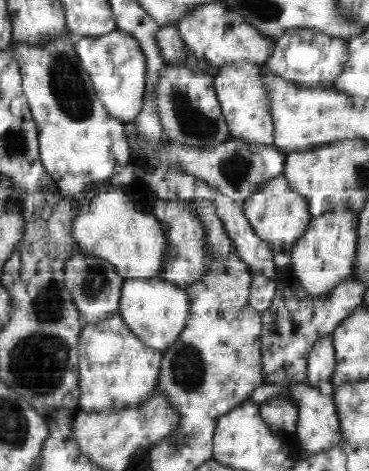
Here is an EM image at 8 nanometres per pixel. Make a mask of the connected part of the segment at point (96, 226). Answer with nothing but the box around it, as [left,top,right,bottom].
[71,185,167,279]

